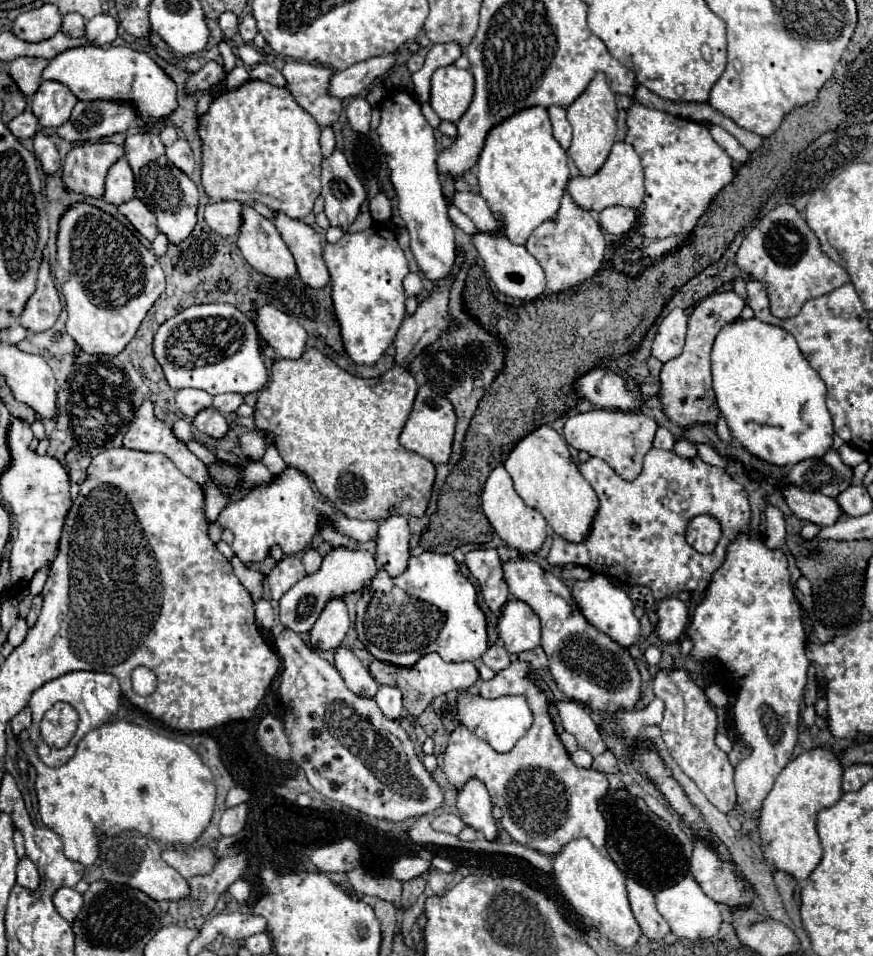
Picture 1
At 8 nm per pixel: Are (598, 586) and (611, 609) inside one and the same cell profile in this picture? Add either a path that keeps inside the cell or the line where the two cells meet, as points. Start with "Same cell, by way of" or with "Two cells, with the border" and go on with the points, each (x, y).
Same cell, by way of (606, 598)

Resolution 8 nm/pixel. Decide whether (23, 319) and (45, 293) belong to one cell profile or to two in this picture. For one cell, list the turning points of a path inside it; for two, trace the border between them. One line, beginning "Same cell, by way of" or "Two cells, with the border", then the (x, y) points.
Same cell, by way of (34, 299)

